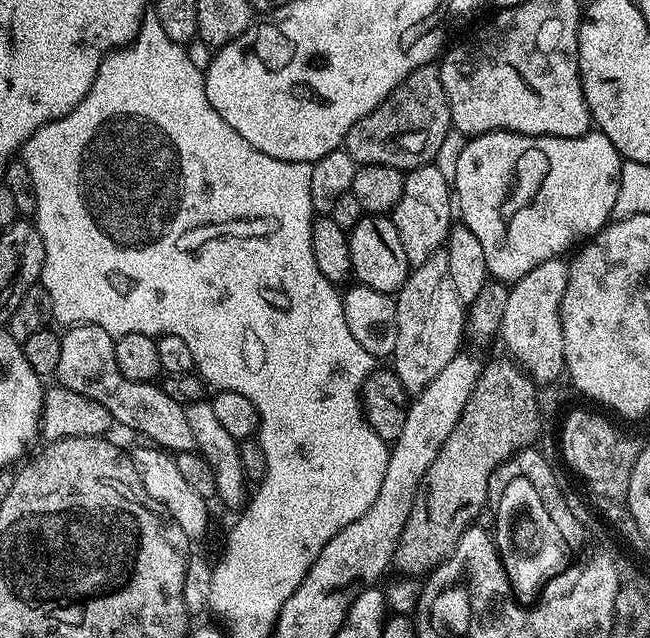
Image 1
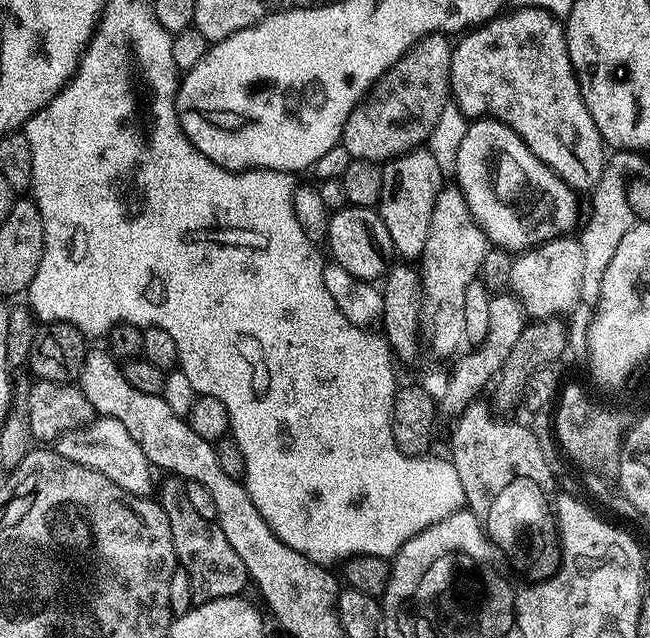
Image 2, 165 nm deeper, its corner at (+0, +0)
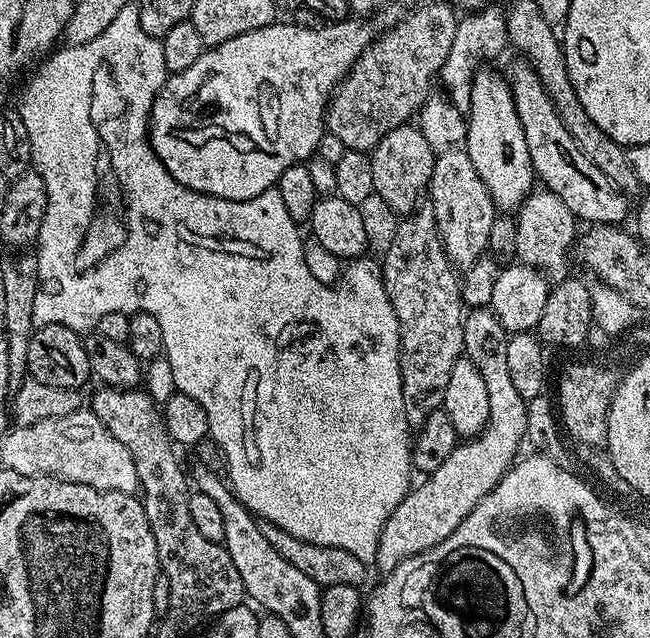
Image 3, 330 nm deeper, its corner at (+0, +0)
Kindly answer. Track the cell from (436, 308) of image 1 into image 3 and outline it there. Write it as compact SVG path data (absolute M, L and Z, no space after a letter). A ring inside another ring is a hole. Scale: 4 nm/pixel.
M463 147L448 148L437 155L430 185L430 203L448 260L457 269L467 270L488 252L490 225L498 209L490 198L490 190L486 190L486 182L478 178L478 170L474 170L474 162L470 162Z

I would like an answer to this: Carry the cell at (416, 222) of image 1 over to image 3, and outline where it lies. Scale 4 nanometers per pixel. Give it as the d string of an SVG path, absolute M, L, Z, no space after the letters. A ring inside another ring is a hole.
M406 123L390 130L370 155L374 166L374 193L378 200L380 196L386 207L393 208L399 214L415 212L429 191L437 157L420 129Z

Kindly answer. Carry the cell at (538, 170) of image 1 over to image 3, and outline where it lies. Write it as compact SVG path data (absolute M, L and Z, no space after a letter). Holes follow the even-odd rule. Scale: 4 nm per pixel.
M481 70L472 73L470 104L466 117L466 151L470 162L474 162L474 170L478 170L478 178L486 182L486 190L490 190L490 198L501 213L515 213L534 190L534 173L530 150L526 146L526 134L522 134L516 107L510 103L508 81L501 73L500 76L496 72Z

